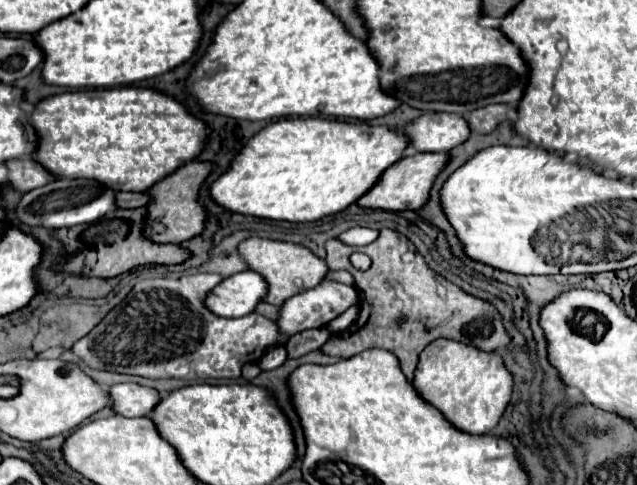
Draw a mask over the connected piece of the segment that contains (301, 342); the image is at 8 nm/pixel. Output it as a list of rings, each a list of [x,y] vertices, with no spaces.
[[[317,328],[317,330],[305,330],[303,334],[295,334],[287,340],[287,356],[289,358],[299,358],[307,352],[319,350],[329,338],[327,328]]]

